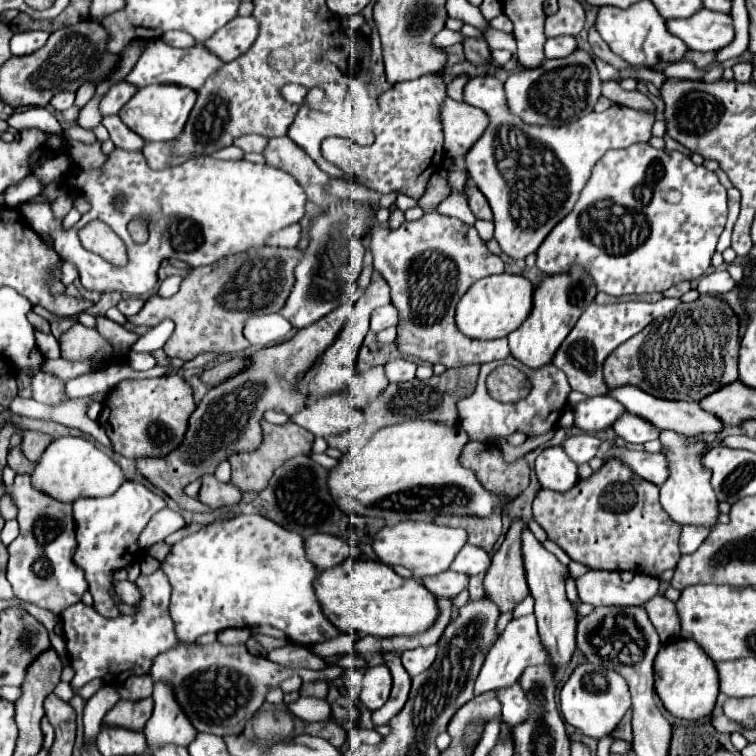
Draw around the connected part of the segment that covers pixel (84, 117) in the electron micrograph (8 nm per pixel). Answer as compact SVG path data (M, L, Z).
M95 97L81 109L81 113L79 113L79 125L83 127L83 129L95 129L97 125L101 125L101 113L97 111L97 105L95 105Z

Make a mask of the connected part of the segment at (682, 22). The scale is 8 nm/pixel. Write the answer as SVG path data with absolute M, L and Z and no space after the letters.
M701 9L689 19L671 19L667 27L693 51L719 51L735 39L731 15Z

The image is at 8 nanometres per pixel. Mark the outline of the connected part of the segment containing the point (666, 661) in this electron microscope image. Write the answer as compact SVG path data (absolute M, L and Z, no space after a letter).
M677 639L665 643L655 657L655 691L663 701L663 707L679 719L695 721L713 715L713 707L719 695L715 661L693 639Z

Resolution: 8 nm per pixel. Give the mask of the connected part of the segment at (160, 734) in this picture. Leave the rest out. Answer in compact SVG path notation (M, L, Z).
M157 683L157 687L153 689L153 699L155 709L143 729L149 747L151 749L159 749L165 745L187 747L197 737L197 731L193 729L185 713L179 709L171 693L171 687Z

